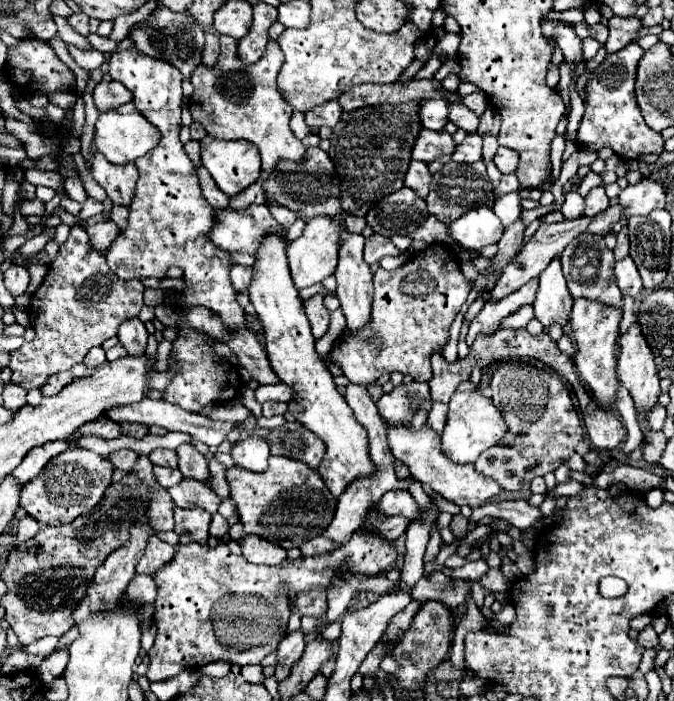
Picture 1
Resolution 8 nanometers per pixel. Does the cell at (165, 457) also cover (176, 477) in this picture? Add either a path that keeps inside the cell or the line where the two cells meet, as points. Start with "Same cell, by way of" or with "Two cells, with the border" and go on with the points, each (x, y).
Two cells, with the border (153, 464), (161, 465), (167, 468), (177, 468)

